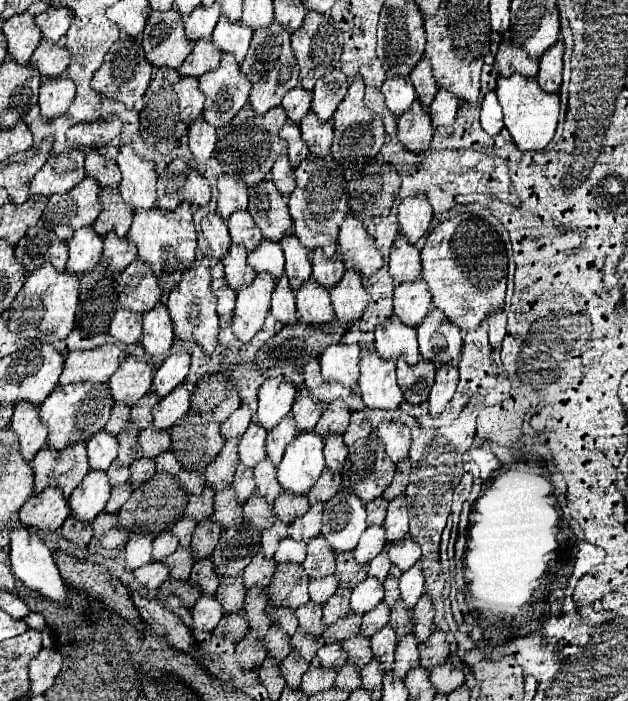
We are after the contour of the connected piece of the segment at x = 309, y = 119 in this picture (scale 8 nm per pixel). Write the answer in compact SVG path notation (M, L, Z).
M308 111L304 115L304 119L300 121L300 129L302 129L302 137L310 147L310 155L316 153L328 153L330 145L332 145L332 137L334 137L334 121L326 121L322 123L316 113Z

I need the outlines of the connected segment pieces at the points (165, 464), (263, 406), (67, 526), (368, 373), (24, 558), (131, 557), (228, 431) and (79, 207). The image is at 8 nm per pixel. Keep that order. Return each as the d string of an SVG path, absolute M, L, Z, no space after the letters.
M168 449L168 451L164 451L164 453L160 453L160 457L156 457L156 469L160 471L160 473L172 473L172 475L176 475L178 471L180 471L180 461L176 459L176 455L174 455L174 451L172 449Z
M270 377L260 385L256 417L266 431L272 431L292 409L296 393L296 385L284 377Z
M68 515L68 519L60 527L60 535L66 535L66 539L80 545L88 545L88 541L92 539L92 533L94 533L92 523L78 521L74 515Z
M376 349L360 353L358 387L368 409L398 409L402 391L396 383L396 361L382 357Z
M16 525L12 527L10 533L10 561L12 561L12 571L14 575L32 591L42 593L44 597L56 601L56 603L64 603L66 601L66 587L64 581L56 569L54 563L54 555L52 551L44 545L44 541L40 539L40 535L24 525Z
M138 533L126 543L124 553L126 553L126 569L128 571L138 569L140 565L144 565L152 559L152 541L154 541L152 535Z
M240 405L240 407L222 423L224 439L238 439L238 437L246 431L250 419L252 419L250 409L248 409L246 405Z
M86 177L68 193L52 195L42 215L44 225L48 225L60 239L68 241L76 229L88 227L96 221L98 213L102 211L98 191L98 181Z

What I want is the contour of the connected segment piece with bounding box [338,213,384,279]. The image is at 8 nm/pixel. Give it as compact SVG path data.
M348 213L340 225L338 249L344 253L344 265L356 265L364 279L372 277L384 265L374 239L368 235L364 223L352 213Z

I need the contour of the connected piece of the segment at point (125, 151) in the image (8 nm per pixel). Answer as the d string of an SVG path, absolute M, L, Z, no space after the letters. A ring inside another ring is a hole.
M132 145L120 147L116 163L122 171L120 193L134 209L150 209L156 203L156 169L146 157L138 157Z

